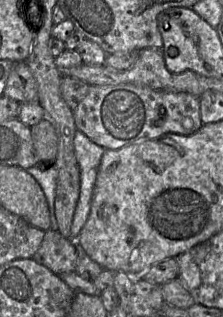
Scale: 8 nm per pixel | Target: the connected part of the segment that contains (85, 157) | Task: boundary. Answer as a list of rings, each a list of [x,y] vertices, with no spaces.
[[[77,130],[74,152],[80,168],[80,195],[73,215],[71,240],[79,237],[88,219],[98,168],[105,149]]]

